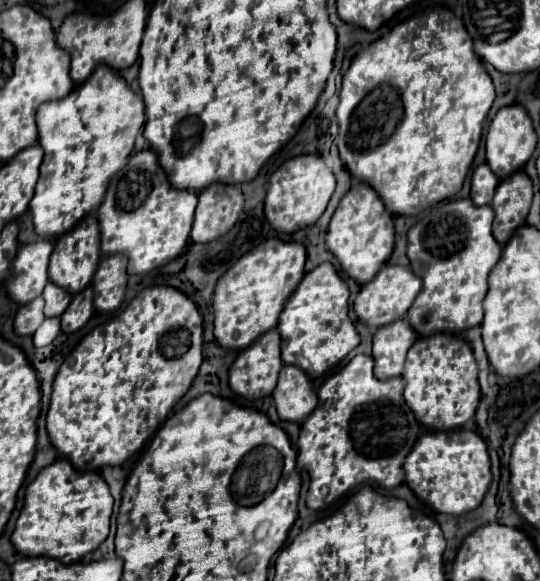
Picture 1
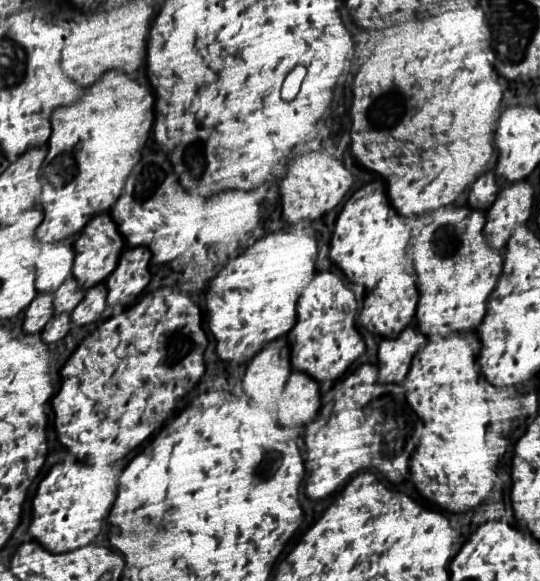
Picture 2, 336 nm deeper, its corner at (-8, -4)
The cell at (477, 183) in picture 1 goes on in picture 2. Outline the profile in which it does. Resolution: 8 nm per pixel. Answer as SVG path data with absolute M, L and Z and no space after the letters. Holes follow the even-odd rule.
M485 171L471 187L469 191L469 205L477 211L487 211L495 197L497 197L497 191L499 191L499 185L497 185L497 179L495 179L495 173L493 171Z

